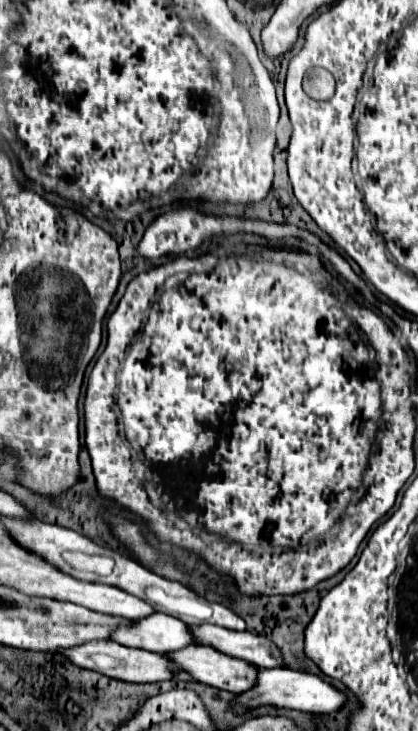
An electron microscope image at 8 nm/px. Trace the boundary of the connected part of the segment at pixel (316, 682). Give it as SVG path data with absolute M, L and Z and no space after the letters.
M277 667L277 669L261 669L257 677L257 687L241 693L237 697L237 703L241 705L241 709L251 709L259 705L275 705L275 707L329 715L329 713L337 713L347 703L347 695L335 689L331 683L323 681L319 675L313 675L307 671L295 671L287 667L281 667L281 669Z

